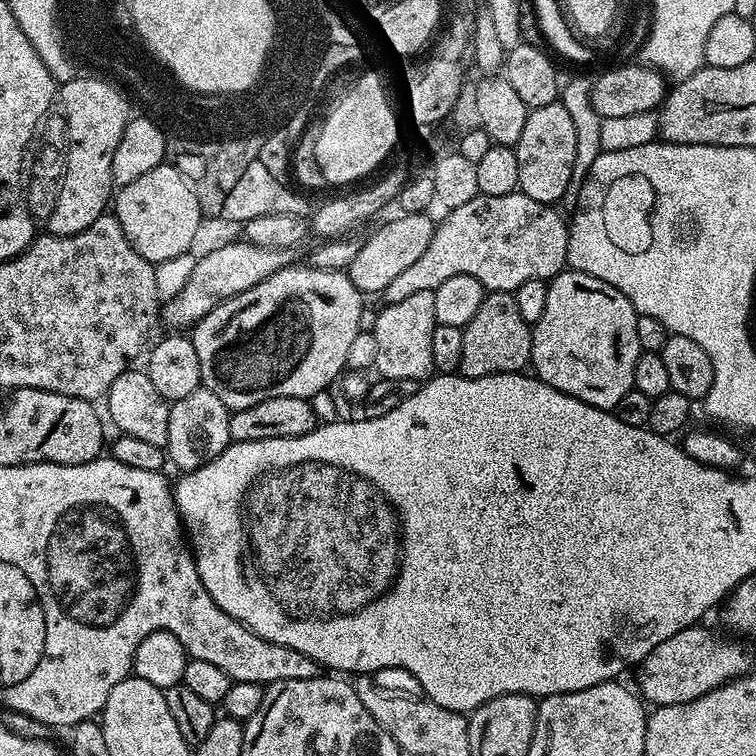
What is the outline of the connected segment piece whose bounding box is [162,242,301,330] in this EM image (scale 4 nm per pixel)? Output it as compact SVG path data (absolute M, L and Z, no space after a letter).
M247 242L239 243L224 244L221 248L210 249L205 256L202 254L196 256L194 274L190 274L190 282L182 286L182 294L178 294L163 305L162 320L172 327L169 329L191 329L199 320L206 318L206 314L210 314L214 306L250 290L250 286L258 286L258 282L270 278L270 274L274 274L280 268L288 268L301 259L299 247L274 250Z

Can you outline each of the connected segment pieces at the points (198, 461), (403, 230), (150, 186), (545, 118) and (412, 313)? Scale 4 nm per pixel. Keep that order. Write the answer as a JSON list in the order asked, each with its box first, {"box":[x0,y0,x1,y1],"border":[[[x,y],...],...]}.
[{"box":[166,387,233,473],"border":[[[200,387],[194,394],[186,394],[186,398],[171,401],[168,413],[170,414],[170,427],[166,433],[167,459],[174,467],[180,468],[181,473],[192,472],[195,468],[206,466],[222,450],[233,443],[230,434],[230,410],[208,388]]]},{"box":[348,212,436,294],"border":[[[405,212],[396,214],[389,224],[376,228],[368,237],[363,237],[354,262],[348,267],[348,277],[354,286],[358,286],[361,294],[376,292],[382,294],[398,274],[402,274],[418,258],[422,258],[426,246],[430,246],[430,238],[434,234],[436,224],[431,220],[431,215],[422,212]]]},{"box":[114,163,202,266],"border":[[[172,163],[154,166],[154,170],[142,174],[142,178],[123,185],[115,193],[114,208],[115,204],[116,221],[122,226],[130,246],[154,266],[166,262],[166,258],[178,258],[178,254],[193,247],[191,244],[202,223],[198,198],[194,198],[190,186]]]},{"box":[514,100,576,204],"border":[[[560,100],[529,111],[526,125],[514,146],[518,158],[519,191],[543,204],[556,204],[565,194],[576,158],[574,121]]]},{"box":[372,290,437,382],"border":[[[418,290],[402,302],[385,303],[372,324],[372,340],[376,343],[376,368],[385,380],[424,382],[433,375],[432,335],[437,323],[434,318],[434,291]]]}]

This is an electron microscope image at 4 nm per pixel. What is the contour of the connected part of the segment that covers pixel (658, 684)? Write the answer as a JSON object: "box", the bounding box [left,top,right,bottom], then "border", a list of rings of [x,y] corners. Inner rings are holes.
{"box":[636,627,754,706],"border":[[[704,627],[678,630],[678,634],[666,638],[666,642],[658,642],[658,646],[654,646],[654,650],[650,650],[650,654],[640,661],[640,673],[636,676],[640,683],[638,692],[649,705],[674,706],[694,702],[694,698],[702,698],[702,694],[710,694],[710,690],[753,671],[754,664],[747,643],[723,631],[711,632]]]}

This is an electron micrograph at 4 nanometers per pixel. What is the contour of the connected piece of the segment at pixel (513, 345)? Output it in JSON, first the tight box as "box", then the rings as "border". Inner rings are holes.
{"box":[459,292,533,380],"border":[[[488,292],[482,306],[478,306],[478,314],[474,314],[474,318],[470,318],[470,322],[464,327],[459,375],[468,376],[473,380],[503,372],[524,372],[532,358],[532,329],[533,325],[528,324],[526,318],[522,318],[521,312],[518,311],[518,302],[513,293]]]}

